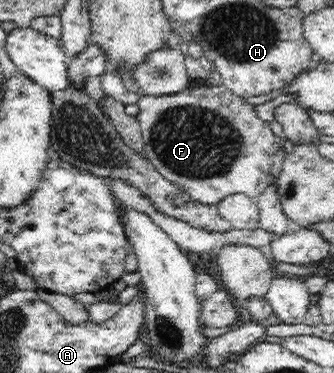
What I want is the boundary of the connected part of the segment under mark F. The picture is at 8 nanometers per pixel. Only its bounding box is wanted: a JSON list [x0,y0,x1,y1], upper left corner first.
[136,81,282,204]

